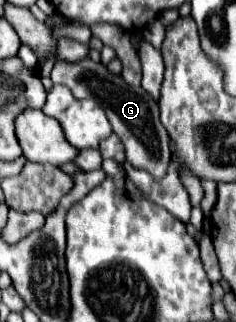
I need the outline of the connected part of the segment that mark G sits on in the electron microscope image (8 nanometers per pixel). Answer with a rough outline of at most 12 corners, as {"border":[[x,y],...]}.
{"border":[[57,59],[51,81],[105,109],[127,161],[171,163],[159,105],[91,59]]}

